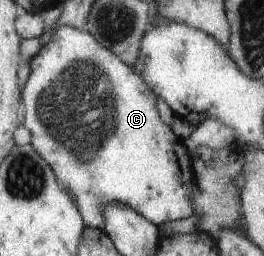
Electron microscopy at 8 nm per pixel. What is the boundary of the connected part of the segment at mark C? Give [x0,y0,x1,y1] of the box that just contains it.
[21,25,194,232]

